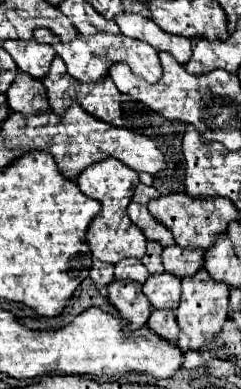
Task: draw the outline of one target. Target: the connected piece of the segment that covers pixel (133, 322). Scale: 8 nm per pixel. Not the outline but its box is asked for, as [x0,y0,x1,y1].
[107,281,151,331]

